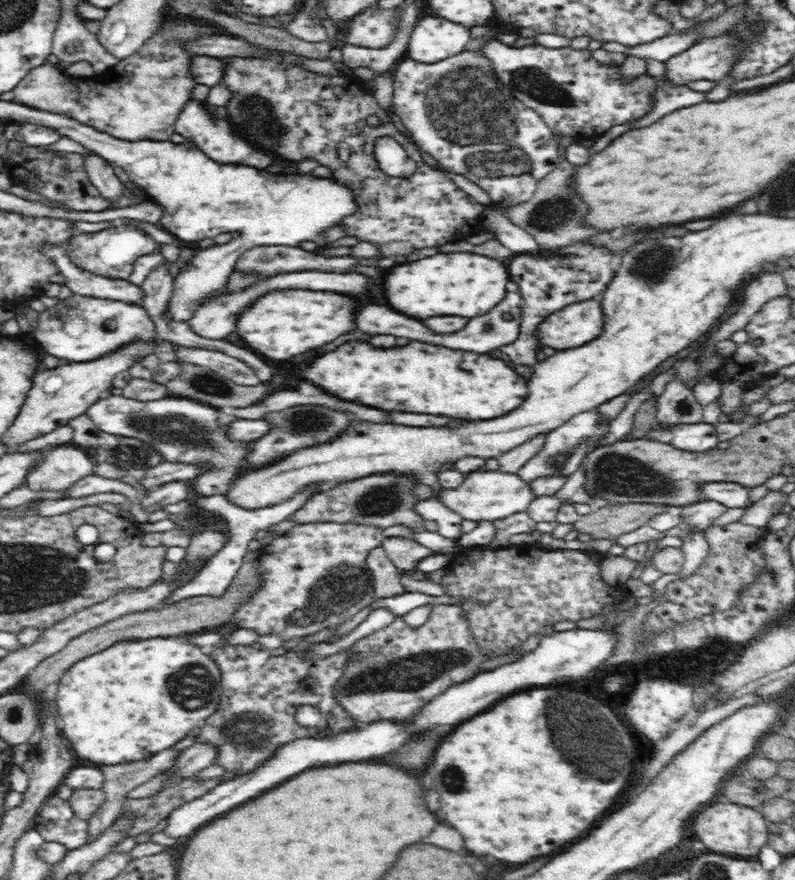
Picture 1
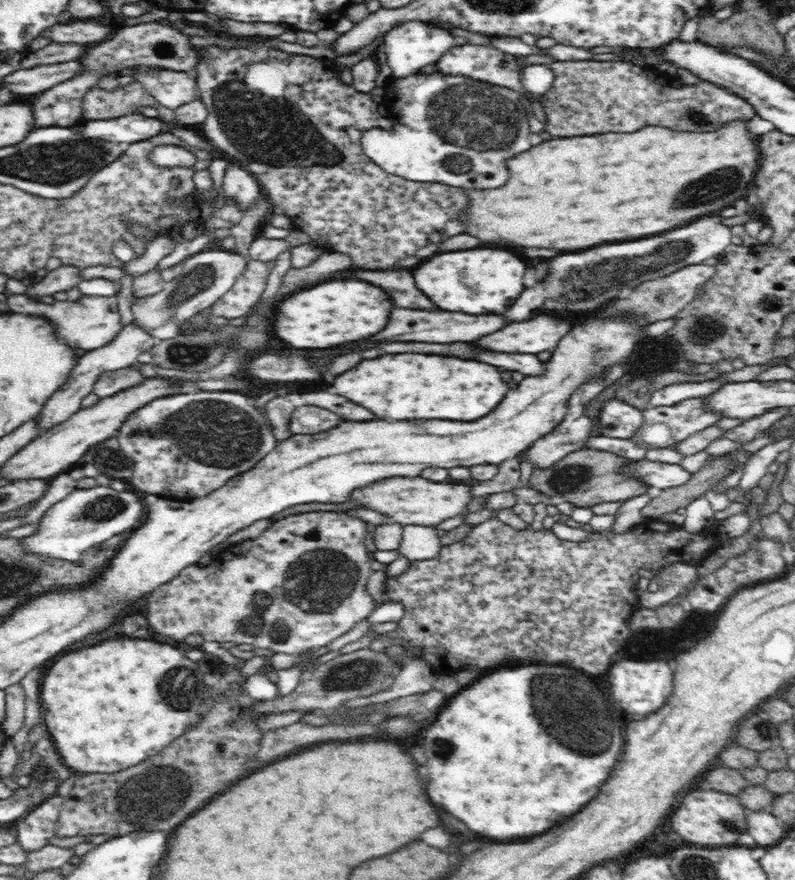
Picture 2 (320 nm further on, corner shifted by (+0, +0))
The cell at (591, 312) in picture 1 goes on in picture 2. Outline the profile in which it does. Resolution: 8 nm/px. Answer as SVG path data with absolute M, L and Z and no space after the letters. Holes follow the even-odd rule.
M538 316L528 322L514 322L506 328L476 340L474 344L482 350L496 352L520 352L520 354L538 354L554 348L564 334L568 334L570 324L554 316Z

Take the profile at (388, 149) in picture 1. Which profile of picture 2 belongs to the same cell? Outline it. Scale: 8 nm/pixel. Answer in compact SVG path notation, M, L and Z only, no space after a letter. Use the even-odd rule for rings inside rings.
M430 74L428 76L408 76L406 78L391 78L385 87L385 97L382 102L382 110L386 113L389 121L392 121L392 128L372 128L364 131L361 138L361 146L364 155L373 160L380 168L383 168L389 175L404 177L406 180L413 180L421 183L440 183L448 186L460 188L498 188L508 180L508 170L506 170L506 160L518 156L518 152L528 150L532 144L528 140L530 127L526 121L525 105L518 93L510 88L500 87L492 84L485 84L481 81L473 80L466 76L445 76L445 74Z

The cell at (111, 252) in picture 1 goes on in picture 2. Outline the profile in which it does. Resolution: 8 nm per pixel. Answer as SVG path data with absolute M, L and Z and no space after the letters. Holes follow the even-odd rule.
M63 265L49 271L43 279L31 282L24 294L31 299L40 301L44 296L70 291L76 287L80 280L83 280L78 272L80 272L78 267Z

